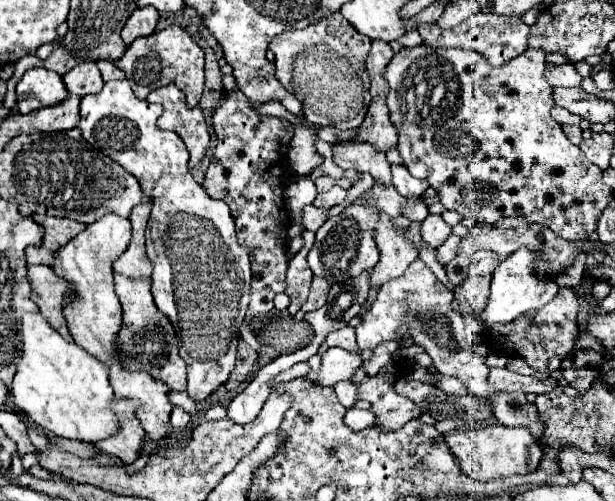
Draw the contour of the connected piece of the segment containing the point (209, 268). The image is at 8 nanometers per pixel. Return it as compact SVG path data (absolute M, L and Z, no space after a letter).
M108 81L104 89L96 95L86 95L80 101L80 131L82 137L96 149L100 149L110 159L116 159L126 171L130 171L142 185L142 191L152 201L152 215L148 221L146 251L154 265L152 273L152 295L156 307L170 319L176 329L180 343L180 357L188 369L188 395L200 403L220 385L224 385L234 369L236 345L240 339L240 321L244 321L248 301L250 301L250 257L236 241L234 219L222 201L206 195L202 185L194 181L188 169L188 149L182 139L172 131L162 131L156 127L162 115L160 105L138 99L130 83Z

